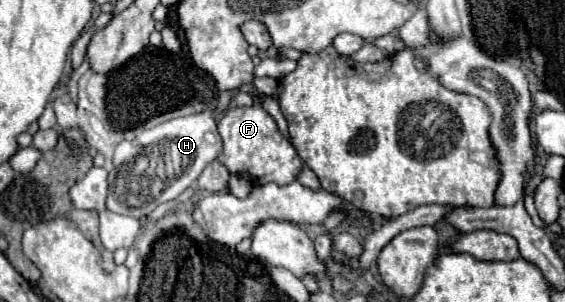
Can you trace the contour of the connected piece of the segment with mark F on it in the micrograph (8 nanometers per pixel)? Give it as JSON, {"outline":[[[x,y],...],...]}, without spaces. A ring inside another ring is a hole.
{"outline":[[[260,106],[248,108],[230,108],[218,122],[218,132],[224,140],[224,152],[218,160],[236,176],[244,176],[254,184],[274,182],[278,186],[286,186],[294,182],[302,170],[302,160],[292,148],[290,140],[284,138],[268,112]]]}

